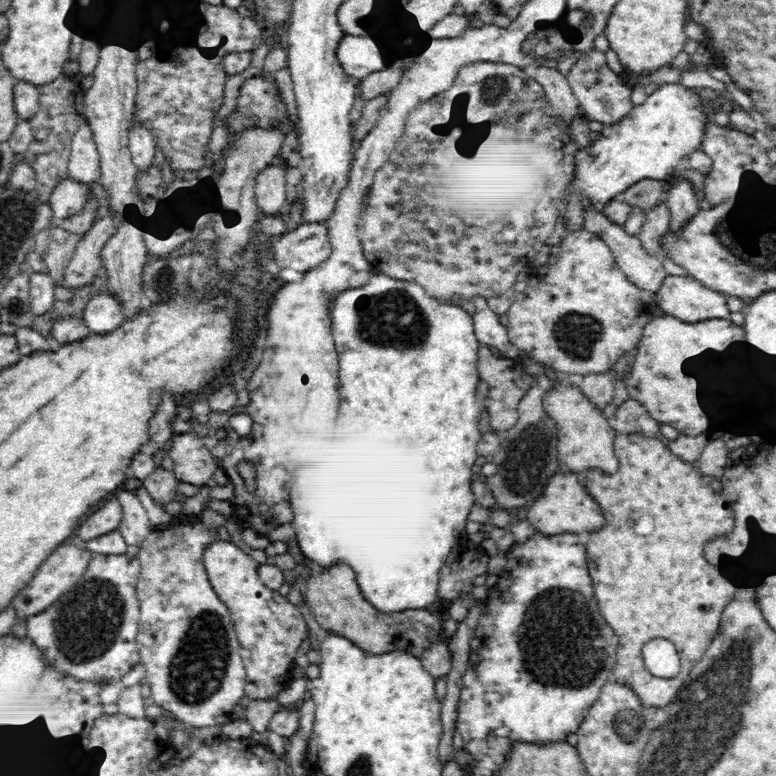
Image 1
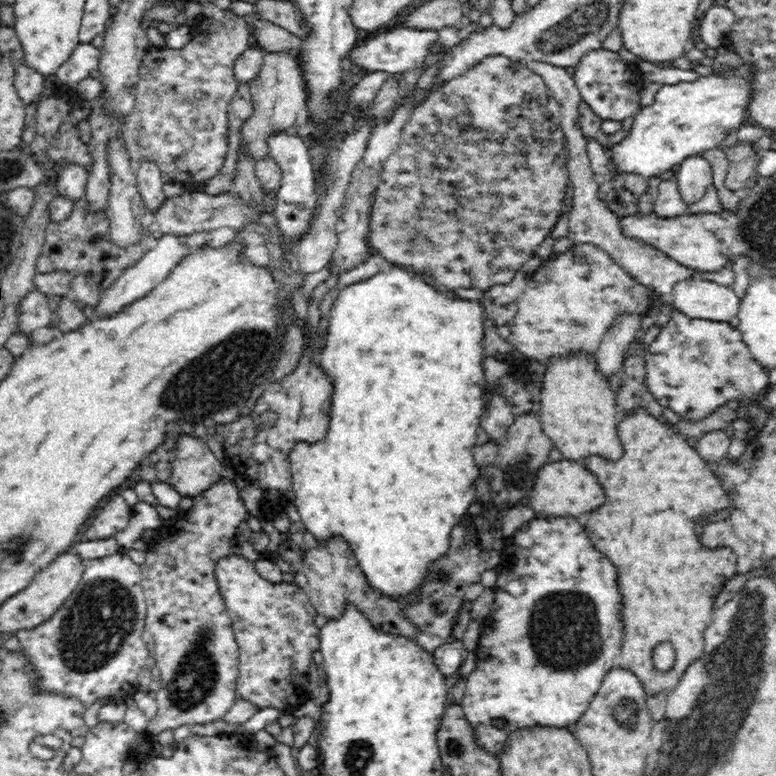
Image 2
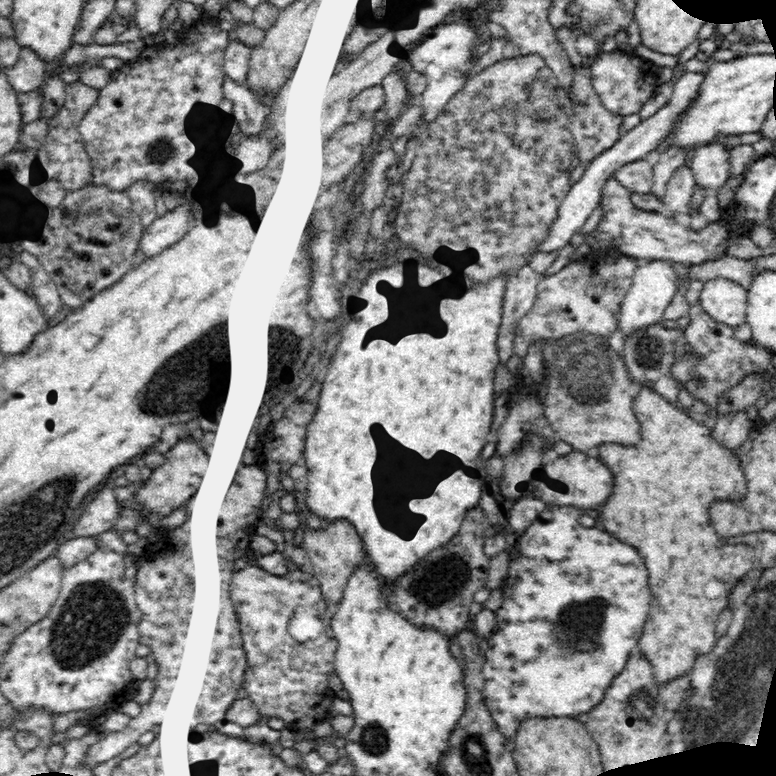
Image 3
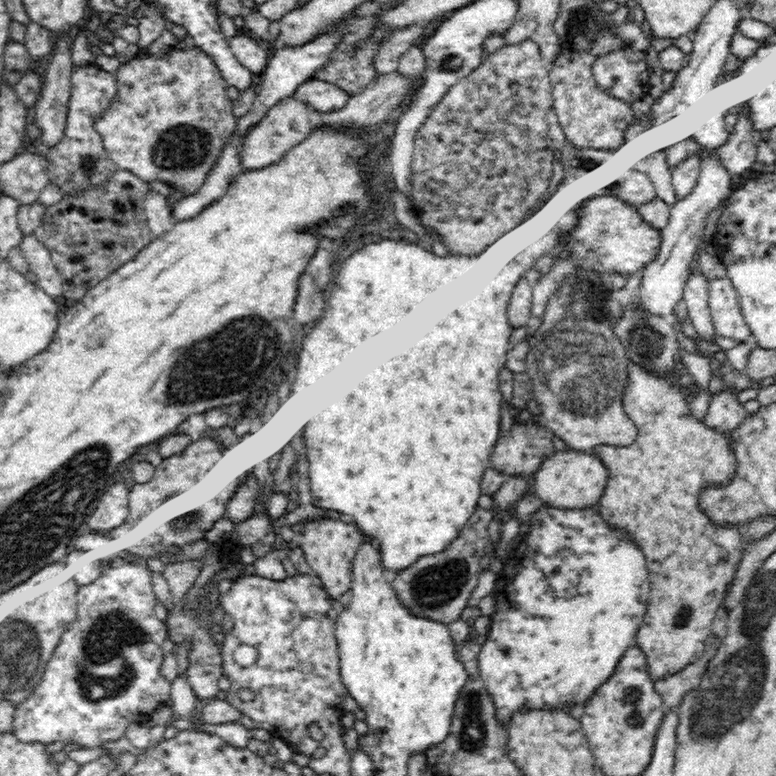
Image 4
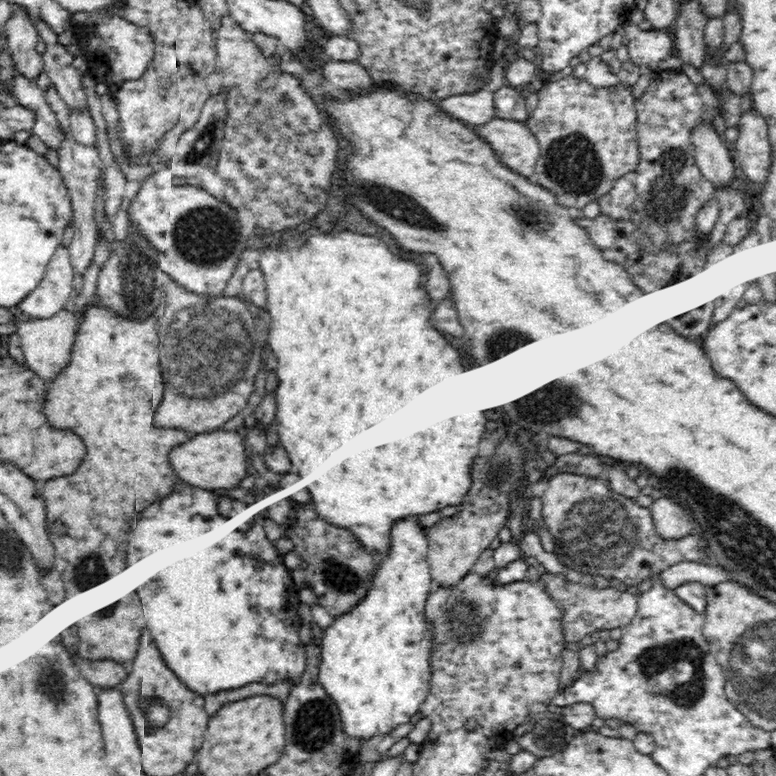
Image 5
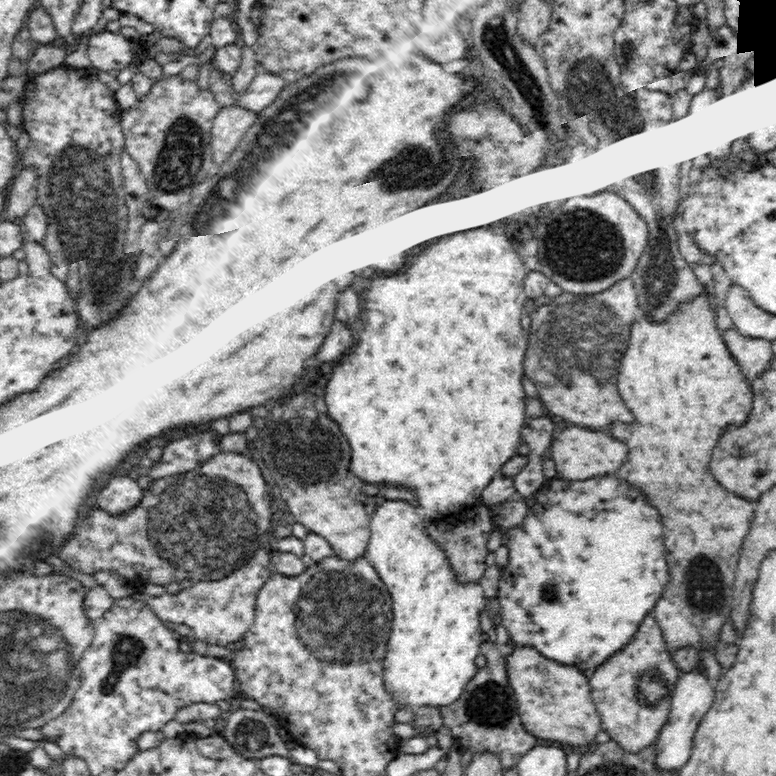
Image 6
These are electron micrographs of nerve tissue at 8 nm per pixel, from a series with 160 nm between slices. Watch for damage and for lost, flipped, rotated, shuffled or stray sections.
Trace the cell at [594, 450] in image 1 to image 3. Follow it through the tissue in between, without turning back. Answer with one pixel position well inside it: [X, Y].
[590, 397]

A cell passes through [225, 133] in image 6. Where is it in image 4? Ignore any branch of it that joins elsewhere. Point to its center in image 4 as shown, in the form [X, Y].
[288, 123]

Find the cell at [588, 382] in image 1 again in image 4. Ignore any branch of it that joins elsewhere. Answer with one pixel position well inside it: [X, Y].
[662, 282]

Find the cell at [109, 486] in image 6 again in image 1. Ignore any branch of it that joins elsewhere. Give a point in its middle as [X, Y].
[108, 520]

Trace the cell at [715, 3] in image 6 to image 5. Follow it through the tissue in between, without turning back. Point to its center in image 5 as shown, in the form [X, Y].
[57, 60]

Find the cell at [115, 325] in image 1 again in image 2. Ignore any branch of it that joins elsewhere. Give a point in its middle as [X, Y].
[155, 266]

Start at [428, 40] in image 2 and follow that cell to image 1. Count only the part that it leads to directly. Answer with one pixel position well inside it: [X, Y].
[360, 56]

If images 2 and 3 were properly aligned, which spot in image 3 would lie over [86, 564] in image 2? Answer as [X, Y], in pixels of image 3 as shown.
[71, 561]

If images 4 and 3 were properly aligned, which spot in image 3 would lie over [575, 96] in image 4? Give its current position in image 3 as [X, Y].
[587, 102]

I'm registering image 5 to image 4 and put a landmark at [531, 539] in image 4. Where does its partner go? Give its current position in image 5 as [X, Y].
[253, 540]

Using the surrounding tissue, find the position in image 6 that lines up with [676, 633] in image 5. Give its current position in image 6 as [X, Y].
[121, 626]

